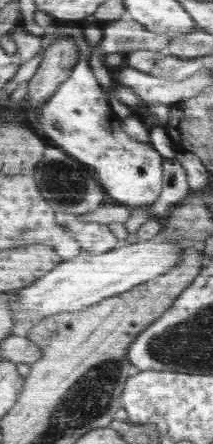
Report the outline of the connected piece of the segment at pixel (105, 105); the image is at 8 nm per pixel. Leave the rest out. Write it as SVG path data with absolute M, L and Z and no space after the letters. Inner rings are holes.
M80 59L74 66L70 78L64 82L46 106L34 116L35 134L52 140L56 147L92 168L97 181L105 190L107 200L130 207L132 210L146 209L158 200L163 185L163 158L152 146L137 142L122 131L118 115L111 110L102 79L92 70L92 66Z

